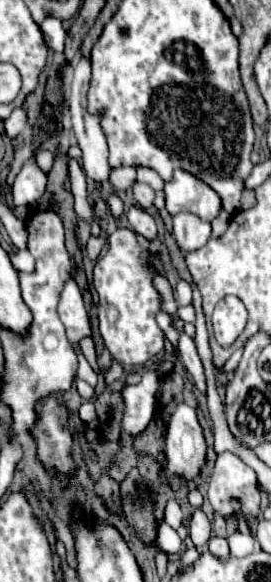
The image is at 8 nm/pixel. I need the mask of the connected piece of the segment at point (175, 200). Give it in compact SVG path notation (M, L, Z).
M177 169L173 179L165 183L165 209L169 215L193 213L201 221L213 221L221 211L221 197L201 179Z

